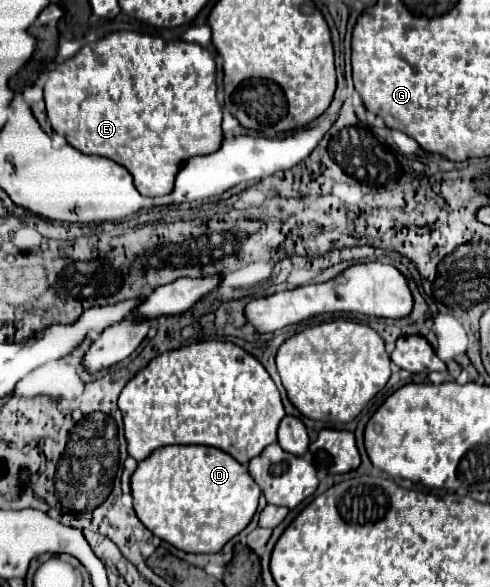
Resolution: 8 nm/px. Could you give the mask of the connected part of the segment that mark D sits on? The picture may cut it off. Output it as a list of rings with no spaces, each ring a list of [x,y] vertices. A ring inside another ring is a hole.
[[[164,446],[154,450],[146,460],[138,462],[136,472],[132,474],[132,496],[140,522],[150,528],[154,536],[184,552],[214,554],[250,524],[258,510],[260,488],[250,472],[222,450],[210,446]]]

